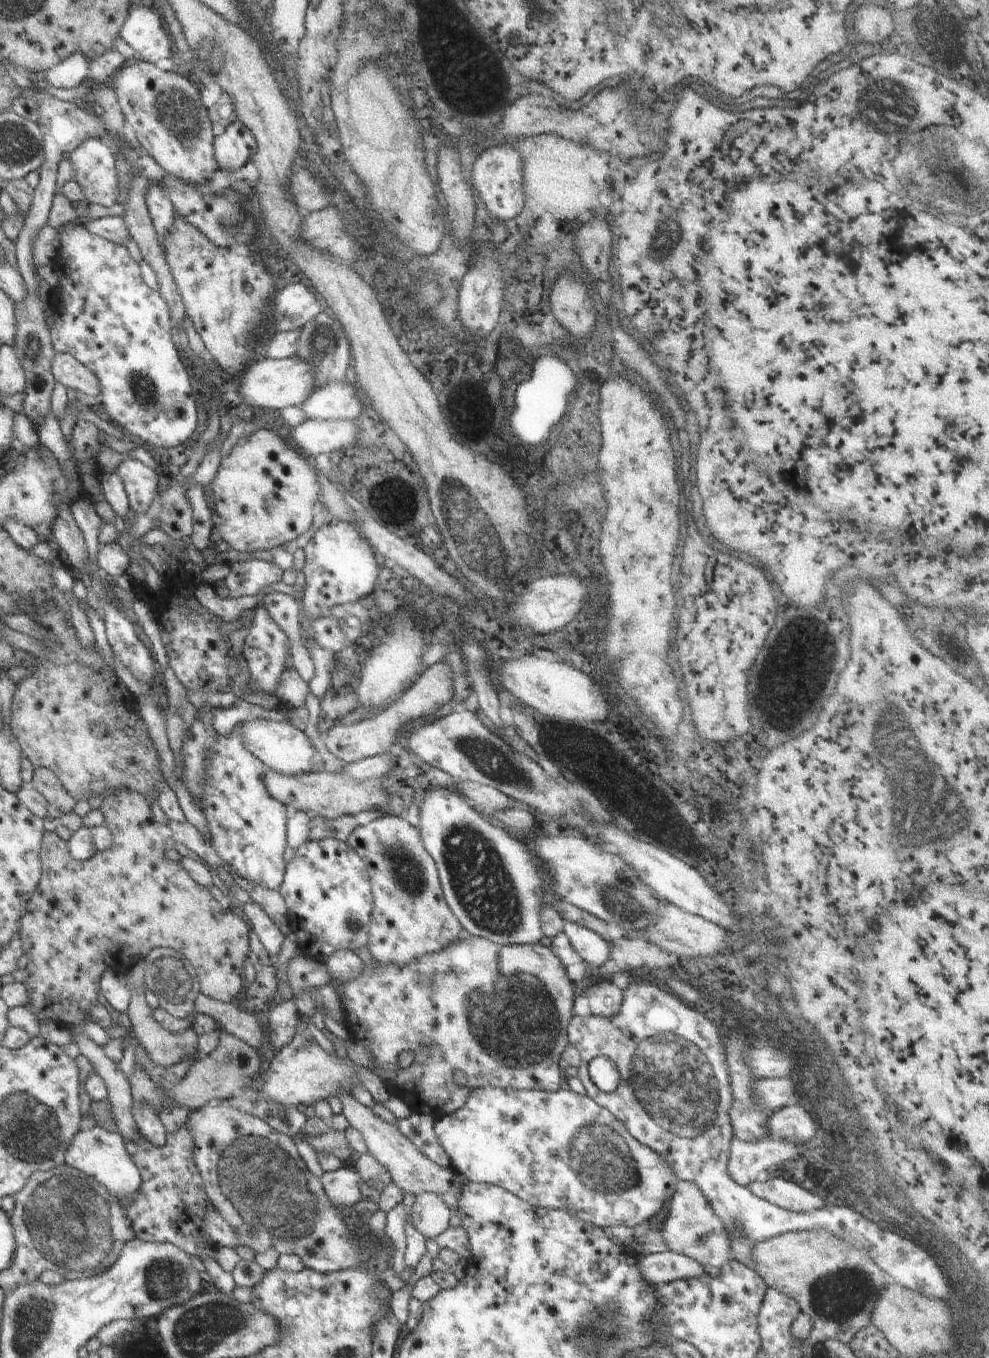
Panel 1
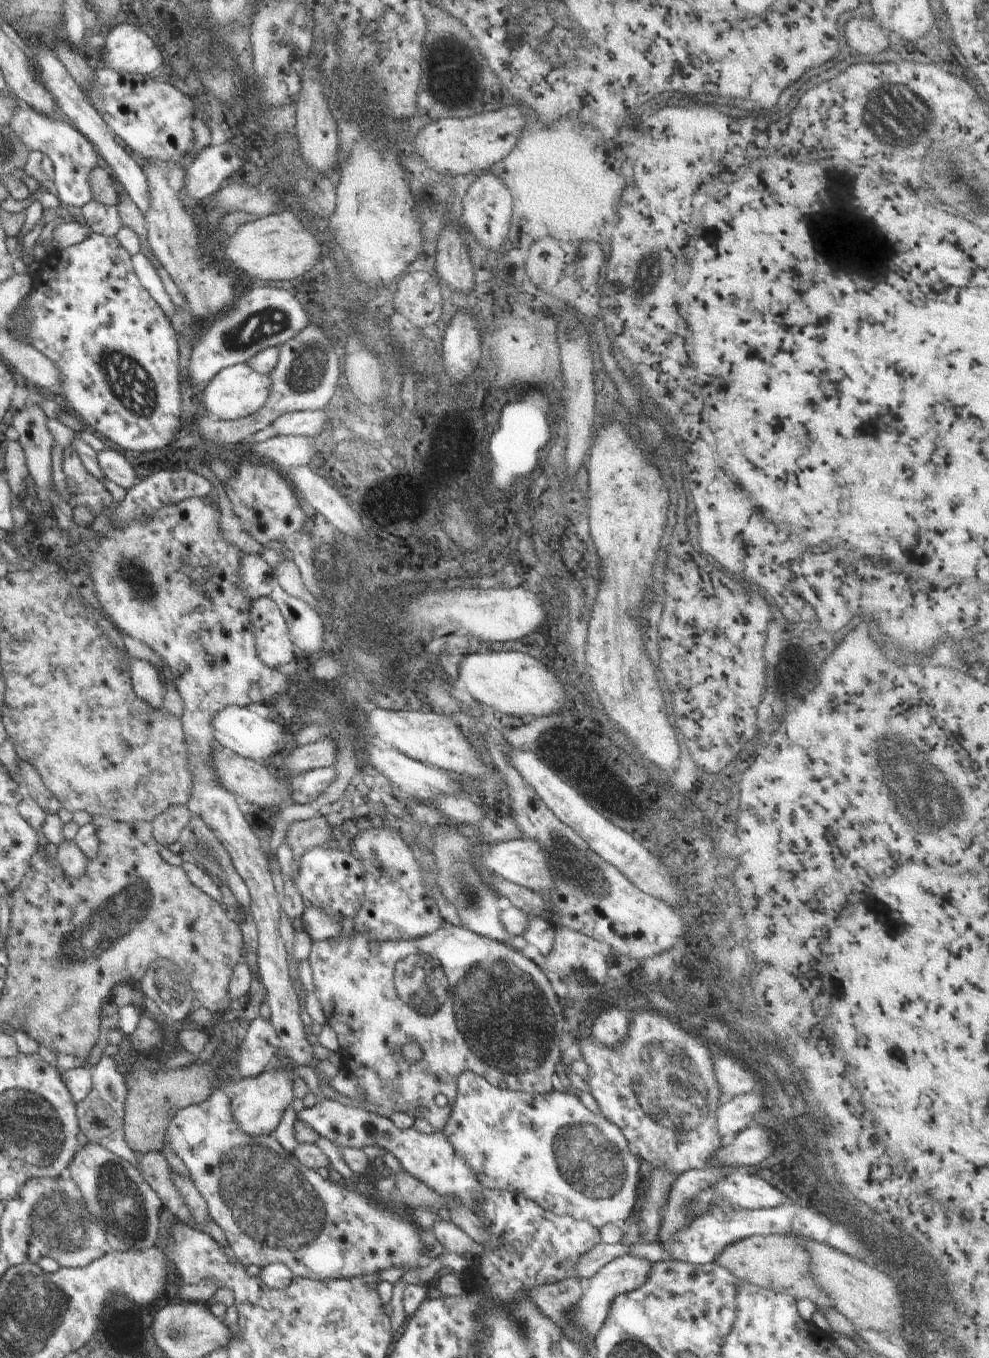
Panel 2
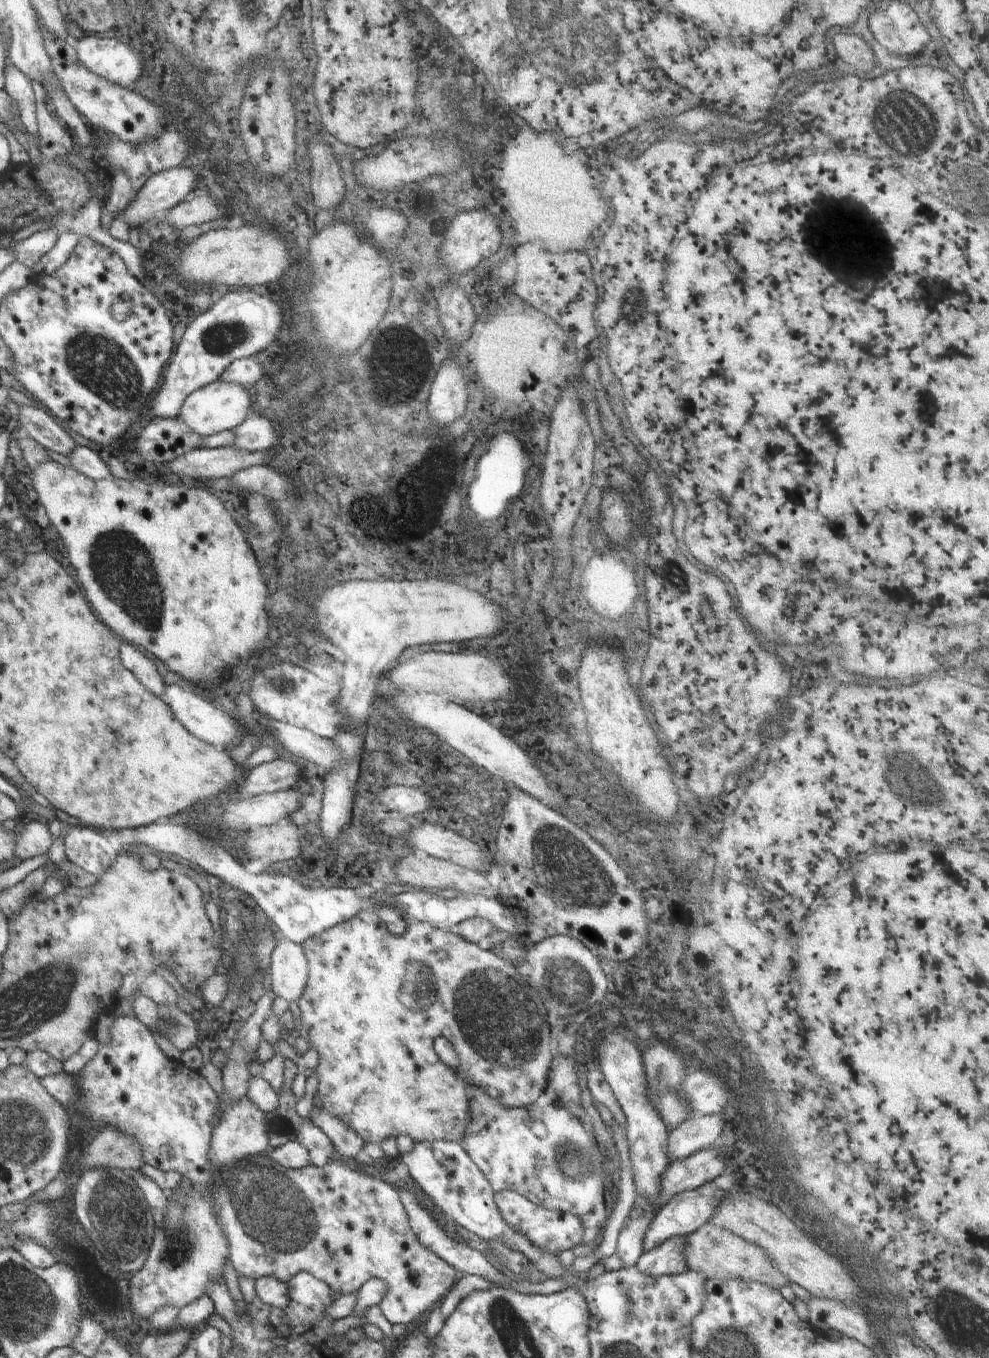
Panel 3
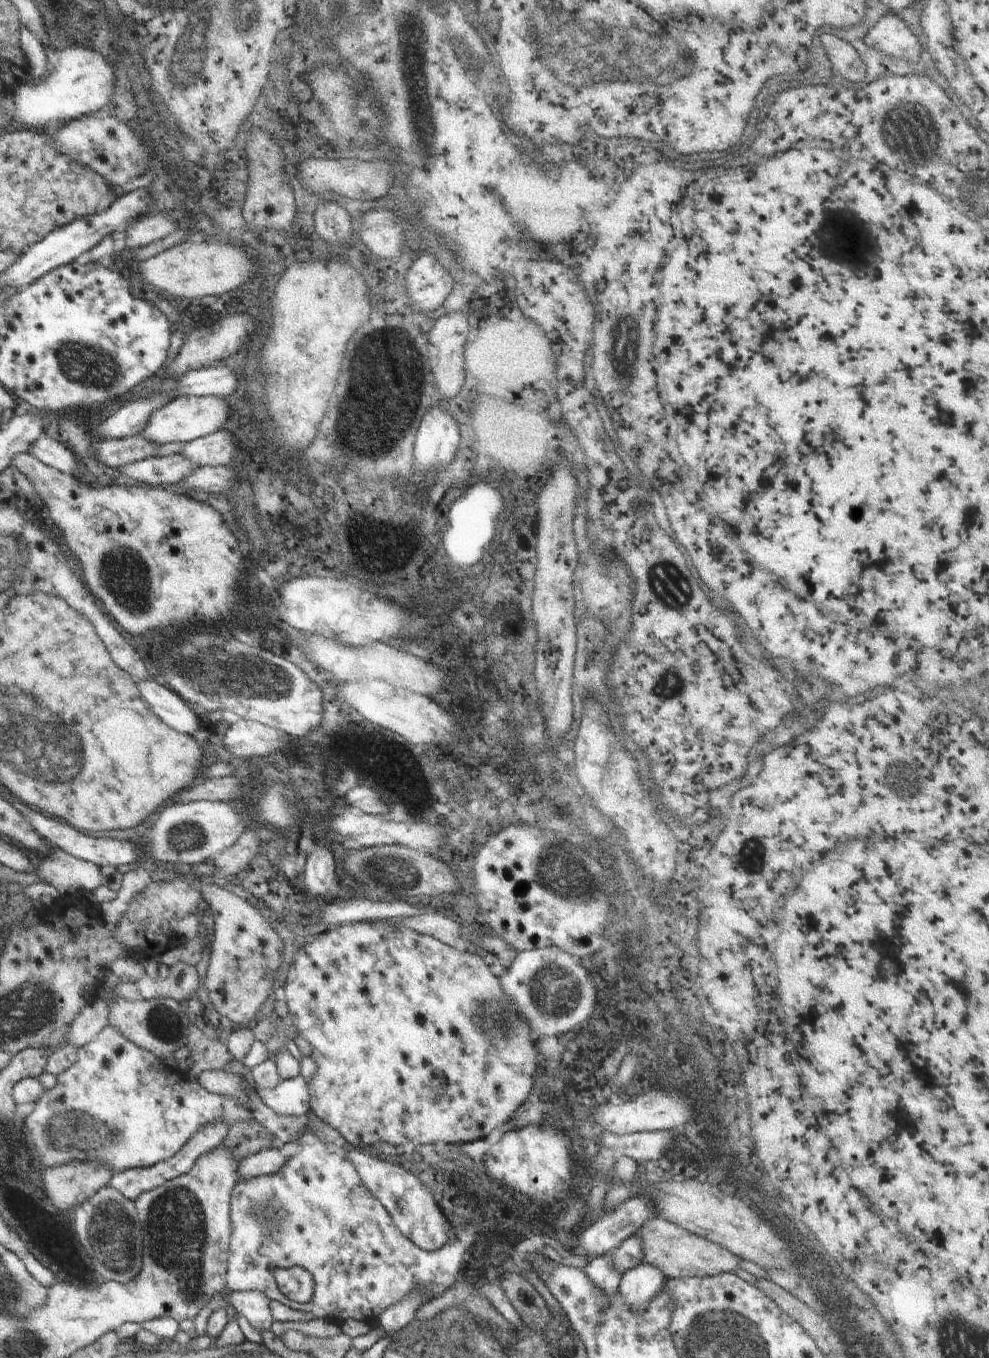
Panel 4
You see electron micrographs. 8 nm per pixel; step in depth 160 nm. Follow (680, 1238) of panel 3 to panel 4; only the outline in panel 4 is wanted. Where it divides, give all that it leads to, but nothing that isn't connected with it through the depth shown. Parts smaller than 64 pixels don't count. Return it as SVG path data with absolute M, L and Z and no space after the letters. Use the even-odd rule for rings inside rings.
M647 1262L639 1263L622 1275L618 1292L627 1304L627 1309L641 1313L656 1291L663 1286L665 1278L657 1266Z

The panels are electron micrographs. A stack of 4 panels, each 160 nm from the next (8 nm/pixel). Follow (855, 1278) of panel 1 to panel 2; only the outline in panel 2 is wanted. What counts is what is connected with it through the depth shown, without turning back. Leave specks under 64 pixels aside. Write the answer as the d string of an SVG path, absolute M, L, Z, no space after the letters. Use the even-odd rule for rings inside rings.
M770 1235L751 1236L727 1246L716 1260L725 1266L740 1281L749 1282L777 1293L790 1295L796 1300L811 1300L817 1310L835 1308L830 1297L819 1289L819 1284L811 1277L811 1256L809 1252L792 1236Z

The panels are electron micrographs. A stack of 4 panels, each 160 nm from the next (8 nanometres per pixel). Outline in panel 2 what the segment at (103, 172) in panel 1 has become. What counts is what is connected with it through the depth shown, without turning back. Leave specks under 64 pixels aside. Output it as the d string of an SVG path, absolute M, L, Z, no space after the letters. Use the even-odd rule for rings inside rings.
M18 102L13 119L8 126L17 134L27 149L40 150L52 160L58 189L57 198L62 202L62 206L83 207L92 200L93 194L89 178L92 169L103 164L94 145L74 125L70 124L68 120L54 121L43 117L32 110L31 106Z

